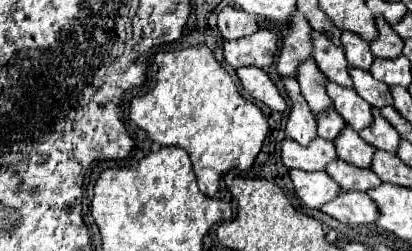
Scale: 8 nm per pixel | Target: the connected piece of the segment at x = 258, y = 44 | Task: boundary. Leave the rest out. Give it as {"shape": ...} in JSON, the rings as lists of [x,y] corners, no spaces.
{"shape":[[[259,28],[251,36],[243,36],[239,40],[225,40],[223,42],[223,58],[233,66],[257,66],[267,70],[277,54],[277,34]]]}

